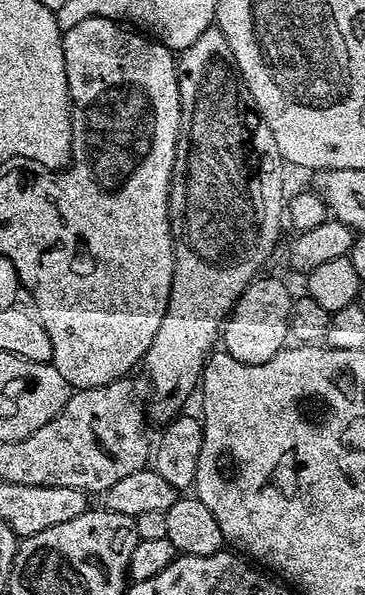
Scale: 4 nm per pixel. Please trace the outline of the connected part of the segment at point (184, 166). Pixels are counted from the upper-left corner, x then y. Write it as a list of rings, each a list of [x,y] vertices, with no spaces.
[[[211,25],[188,49],[184,49],[178,56],[178,84],[180,85],[180,105],[182,106],[182,124],[178,134],[176,145],[176,157],[174,158],[174,172],[170,178],[170,232],[174,242],[174,276],[172,277],[172,289],[168,297],[168,309],[164,313],[164,321],[160,321],[160,329],[156,333],[156,341],[148,349],[144,360],[146,375],[150,378],[150,387],[154,390],[154,404],[149,404],[148,415],[151,420],[155,419],[158,425],[165,425],[179,414],[178,406],[189,397],[190,394],[199,390],[202,382],[202,371],[206,368],[206,360],[210,358],[219,342],[223,326],[234,310],[236,301],[248,289],[248,285],[259,278],[262,266],[270,259],[278,238],[282,235],[282,223],[284,227],[284,200],[287,198],[286,183],[282,180],[282,167],[284,160],[280,149],[276,145],[276,137],[272,137],[272,129],[259,115],[254,106],[246,84],[242,82],[238,68],[234,66],[234,54],[232,45],[228,45],[228,37],[224,37],[222,30],[217,25]]]

